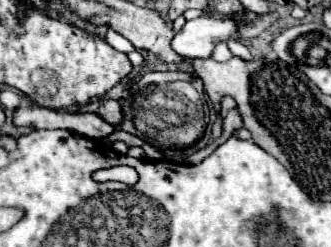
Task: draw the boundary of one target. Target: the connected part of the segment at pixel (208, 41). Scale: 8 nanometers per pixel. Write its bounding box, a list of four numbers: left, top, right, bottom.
[171,17,247,59]

